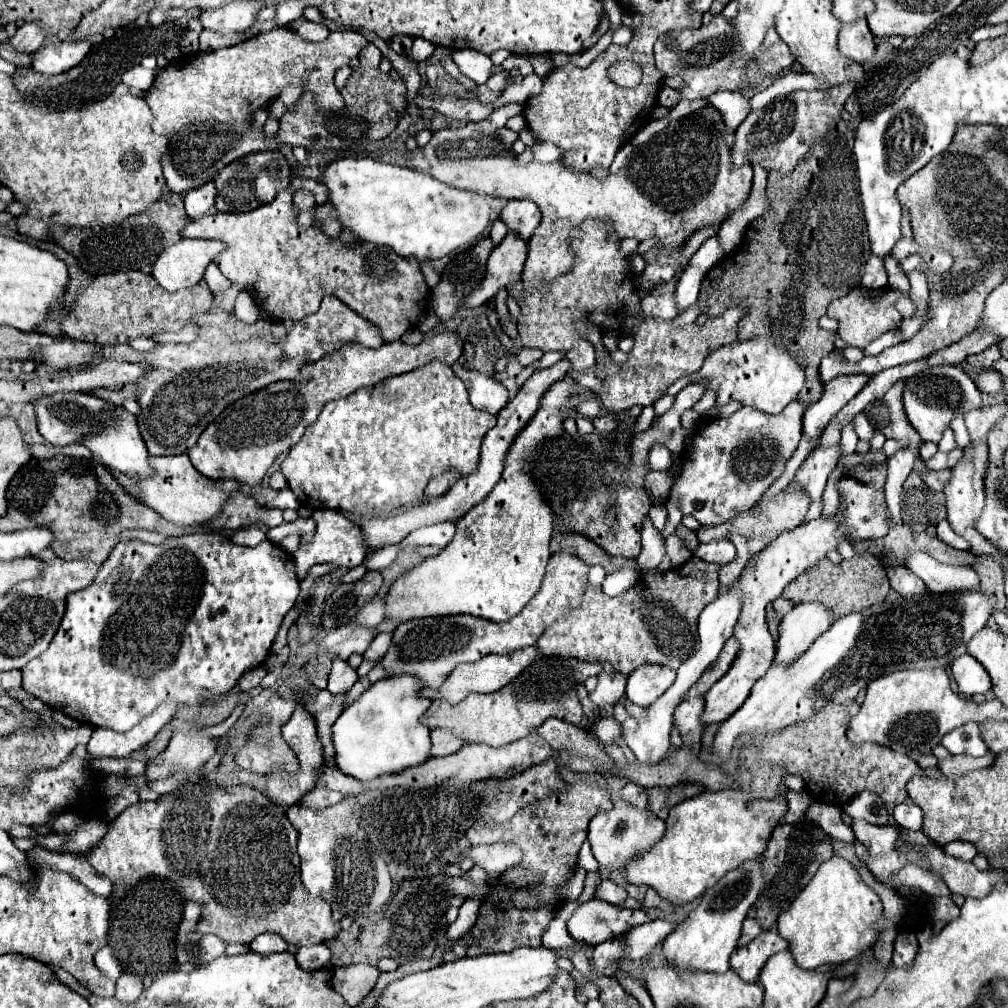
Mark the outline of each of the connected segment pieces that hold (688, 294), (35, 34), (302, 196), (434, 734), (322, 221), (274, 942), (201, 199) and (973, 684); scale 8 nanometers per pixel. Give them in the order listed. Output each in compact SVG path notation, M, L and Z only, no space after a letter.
M687 266L677 282L677 304L679 304L679 312L685 312L699 296L699 288L701 288L701 282L705 278L707 270L699 270L699 268L693 268L693 266Z
M25 22L21 28L17 28L15 36L9 40L9 44L17 50L17 52L25 52L31 54L37 48L43 46L43 42L47 40L47 32L41 28L39 22Z
M297 190L293 202L295 202L295 206L297 206L299 210L307 210L307 208L315 206L315 196L313 196L309 190Z
M445 728L431 730L431 742L433 742L431 756L449 756L465 746L463 738L455 736L451 730L445 730Z
M333 204L317 206L315 214L317 214L317 216L315 216L315 220L317 220L317 224L321 226L321 230L323 230L325 234L329 234L331 238L337 238L337 236L341 234L343 226L341 226L341 222L339 222L339 216L337 216L337 212L335 212Z
M263 934L263 936L257 936L257 940L253 940L249 946L251 946L253 952L263 954L263 956L279 954L279 952L285 952L285 950L287 950L287 944L281 942L277 934Z
M213 182L203 184L201 188L195 188L193 192L187 192L183 196L183 202L185 202L185 212L191 220L211 212L211 208L215 204L215 186L213 186Z
M971 654L959 656L951 664L951 672L953 672L953 678L959 686L959 692L965 694L965 696L985 694L987 690L991 690L989 674L985 672L985 668Z

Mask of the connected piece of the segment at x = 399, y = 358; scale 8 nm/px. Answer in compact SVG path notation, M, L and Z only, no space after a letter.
M437 332L435 336L427 336L423 342L411 346L405 344L401 340L395 342L387 342L383 344L379 350L367 348L363 344L345 344L343 348L339 348L337 352L333 352L331 356L325 356L321 360L317 360L315 364L305 366L305 372L311 372L311 378L303 380L303 382L277 382L271 384L269 388L263 388L261 392L253 392L241 400L237 400L235 404L231 404L229 408L225 408L225 412L213 422L209 424L209 428L205 428L205 432L201 434L201 440L197 440L197 444L187 452L187 456L191 458L193 466L207 478L233 478L241 484L249 484L255 486L259 484L267 470L271 468L271 464L275 462L275 458L281 452L287 452L289 448L293 448L299 438L303 436L305 428L309 424L313 424L319 416L319 412L323 410L323 406L335 398L343 398L349 396L353 392L357 392L359 388L369 388L393 374L403 374L403 372L411 372L419 366L425 366L431 360L447 360L447 364L455 364L459 360L463 352L463 342L455 332Z

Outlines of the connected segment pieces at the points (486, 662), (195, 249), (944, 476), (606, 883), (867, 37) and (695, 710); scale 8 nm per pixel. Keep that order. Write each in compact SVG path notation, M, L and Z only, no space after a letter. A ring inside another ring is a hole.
M527 648L527 650L515 650L511 654L487 654L477 662L471 664L459 664L443 682L443 686L439 688L439 698L457 704L461 702L467 694L471 692L481 692L481 694L489 694L489 692L497 692L499 688L503 688L505 684L509 684L517 674L521 674L535 658L539 656L537 648ZM527 660L527 664L525 664Z
M179 240L167 246L153 264L151 276L167 292L191 288L201 282L209 262L223 250L219 240Z
M925 468L925 470L921 472L923 482L925 482L931 490L937 490L937 492L943 488L943 484L949 480L949 476L951 476L949 470L929 470L929 468Z
M603 880L599 886L597 886L597 892L595 892L595 898L597 900L605 900L609 904L621 904L625 898L627 898L627 892L613 884L611 880Z
M859 18L853 24L843 24L839 32L839 50L843 56L847 56L853 62L865 64L875 54L875 42L873 34L867 26L865 18Z
M695 696L695 698L687 698L679 704L679 708L675 710L675 726L683 738L685 746L691 746L693 742L701 740L701 732L703 732L703 724L699 724L699 716L703 712L703 696Z

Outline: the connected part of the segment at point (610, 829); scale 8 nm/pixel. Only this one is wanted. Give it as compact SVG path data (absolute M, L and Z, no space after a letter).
M623 800L613 802L611 810L597 812L589 822L589 844L599 866L623 870L623 864L637 856L639 852L651 848L665 834L665 822L657 818L649 808L637 808Z

